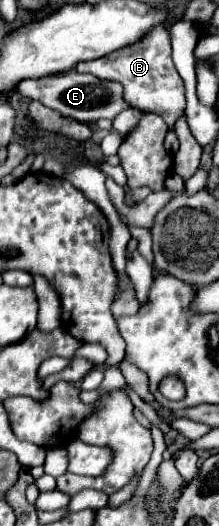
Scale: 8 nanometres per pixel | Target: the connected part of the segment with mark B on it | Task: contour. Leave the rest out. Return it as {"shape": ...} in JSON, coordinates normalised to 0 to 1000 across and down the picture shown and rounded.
{"shape":[[[712,51],[639,82],[566,89],[507,101],[493,108],[365,120],[347,127],[347,135],[438,143],[447,150],[557,158],[566,192],[584,196],[584,203],[648,207],[648,211],[703,211],[703,215],[740,219],[776,245],[795,241],[795,234],[822,222],[840,222],[840,207],[849,207],[840,154],[813,143],[795,116],[785,116],[785,86],[776,86],[767,51]]]}

